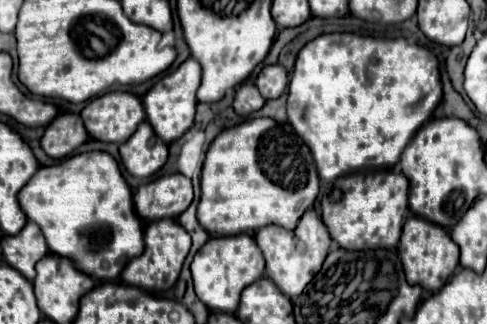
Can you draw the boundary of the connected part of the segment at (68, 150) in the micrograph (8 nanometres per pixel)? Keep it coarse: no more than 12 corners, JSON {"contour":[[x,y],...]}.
{"contour":[[60,114],[42,136],[50,158],[66,158],[88,140],[78,114]]}

